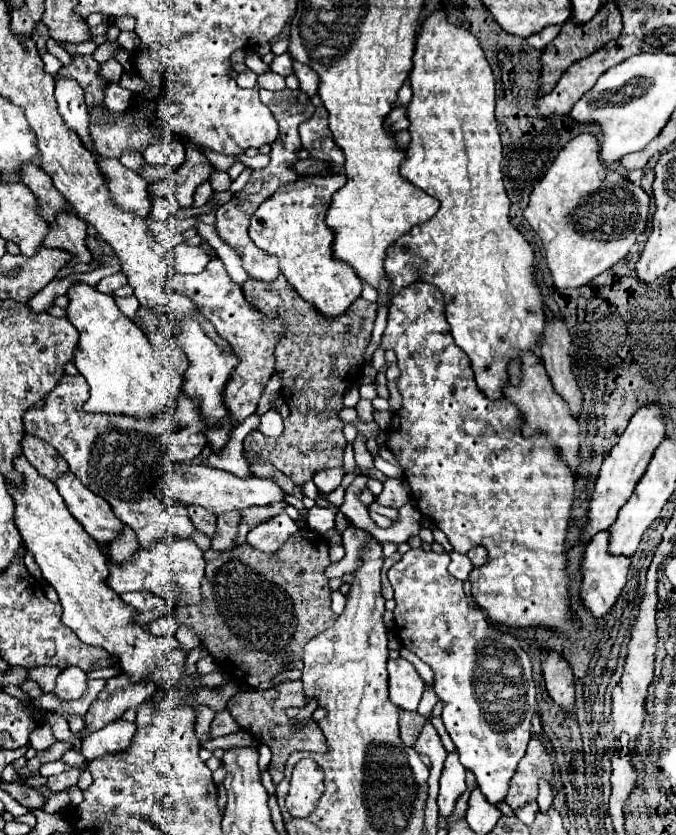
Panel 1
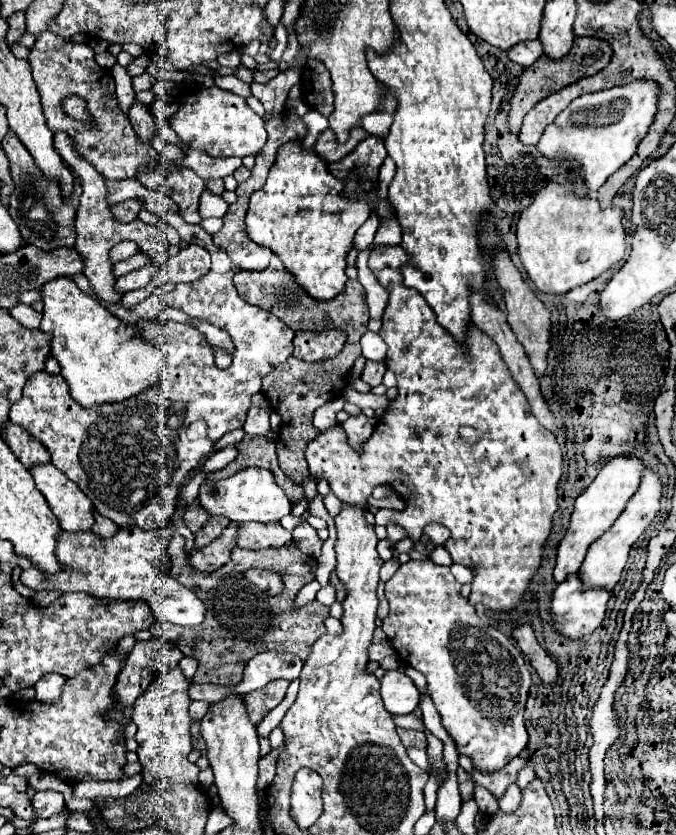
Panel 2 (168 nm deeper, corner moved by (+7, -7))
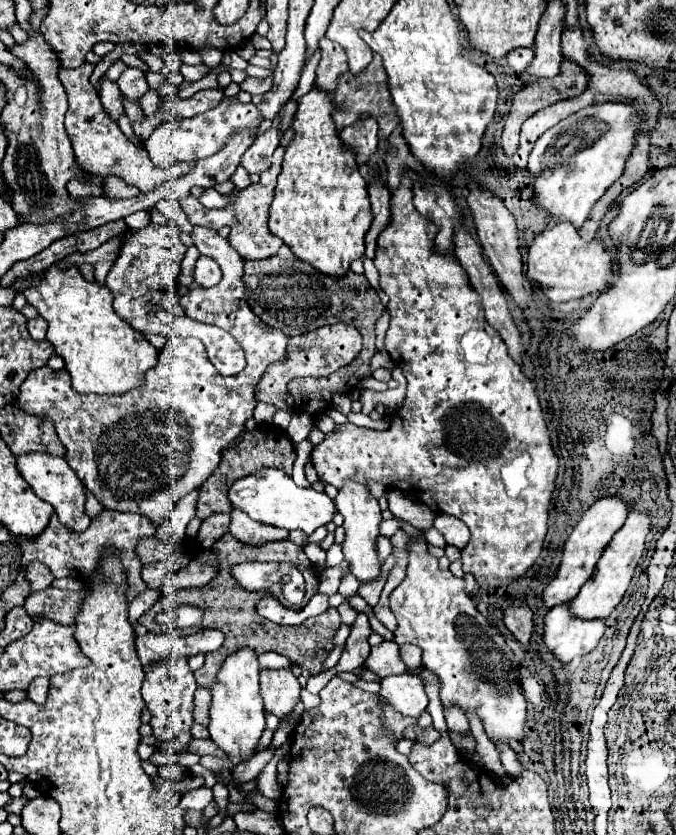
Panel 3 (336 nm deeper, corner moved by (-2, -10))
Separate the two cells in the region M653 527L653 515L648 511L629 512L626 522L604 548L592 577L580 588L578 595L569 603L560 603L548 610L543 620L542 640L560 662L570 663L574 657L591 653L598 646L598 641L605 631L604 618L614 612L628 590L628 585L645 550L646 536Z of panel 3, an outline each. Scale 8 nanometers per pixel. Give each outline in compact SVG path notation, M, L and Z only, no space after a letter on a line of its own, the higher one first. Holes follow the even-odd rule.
M648 511L629 512L624 525L612 537L608 546L604 548L592 577L580 588L578 595L569 602L570 612L576 618L603 619L614 612L628 590L628 585L630 585L635 569L639 566L640 558L645 550L646 536L653 527L653 515L649 514Z
M569 603L548 610L544 618L542 640L550 652L564 664L598 646L604 635L603 619L579 619L570 612Z

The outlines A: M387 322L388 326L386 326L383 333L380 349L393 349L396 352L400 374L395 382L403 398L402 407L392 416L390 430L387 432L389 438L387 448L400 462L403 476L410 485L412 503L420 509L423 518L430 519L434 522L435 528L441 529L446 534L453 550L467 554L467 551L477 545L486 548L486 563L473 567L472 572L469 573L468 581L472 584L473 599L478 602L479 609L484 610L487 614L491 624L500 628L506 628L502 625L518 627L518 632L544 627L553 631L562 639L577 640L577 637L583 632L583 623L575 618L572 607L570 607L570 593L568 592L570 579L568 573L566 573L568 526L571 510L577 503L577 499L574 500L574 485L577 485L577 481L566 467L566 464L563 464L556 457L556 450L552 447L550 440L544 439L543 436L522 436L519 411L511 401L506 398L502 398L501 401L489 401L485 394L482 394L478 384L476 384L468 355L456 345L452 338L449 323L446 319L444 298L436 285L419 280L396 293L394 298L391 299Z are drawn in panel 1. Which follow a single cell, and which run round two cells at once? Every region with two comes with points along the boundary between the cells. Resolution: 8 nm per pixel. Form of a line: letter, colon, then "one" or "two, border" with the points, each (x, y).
A: one

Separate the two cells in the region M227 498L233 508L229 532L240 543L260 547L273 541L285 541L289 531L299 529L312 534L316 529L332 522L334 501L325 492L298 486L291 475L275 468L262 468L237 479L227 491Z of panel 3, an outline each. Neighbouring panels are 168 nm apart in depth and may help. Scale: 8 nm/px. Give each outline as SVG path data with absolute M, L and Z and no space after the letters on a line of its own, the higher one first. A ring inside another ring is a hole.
M262 468L237 479L227 491L227 498L233 509L248 515L253 521L281 527L285 531L299 529L305 534L312 534L316 529L332 522L335 511L334 501L325 492L298 486L291 475L275 468Z
M232 509L230 512L232 517L229 532L240 543L247 544L252 547L260 547L265 543L273 541L285 541L288 539L288 531L281 527L273 527L273 525L265 525L258 521L253 521L238 509Z

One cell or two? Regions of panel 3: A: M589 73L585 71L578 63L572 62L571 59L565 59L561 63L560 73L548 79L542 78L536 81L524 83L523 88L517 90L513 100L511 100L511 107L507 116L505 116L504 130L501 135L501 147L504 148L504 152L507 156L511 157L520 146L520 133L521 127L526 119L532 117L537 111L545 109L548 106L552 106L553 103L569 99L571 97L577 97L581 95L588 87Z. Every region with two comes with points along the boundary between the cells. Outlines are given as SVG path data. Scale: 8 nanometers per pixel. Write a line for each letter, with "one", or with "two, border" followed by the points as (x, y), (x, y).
A: one

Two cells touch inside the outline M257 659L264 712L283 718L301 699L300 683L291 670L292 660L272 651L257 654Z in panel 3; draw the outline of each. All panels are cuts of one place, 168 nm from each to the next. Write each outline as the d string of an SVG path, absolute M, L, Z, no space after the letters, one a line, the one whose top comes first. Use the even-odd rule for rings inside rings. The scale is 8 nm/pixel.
M265 652L257 654L257 659L259 663L260 670L291 670L292 669L292 660L289 657L285 657L281 653L277 652Z
M260 670L259 686L263 697L264 712L283 718L295 710L299 702L300 683L292 670Z

